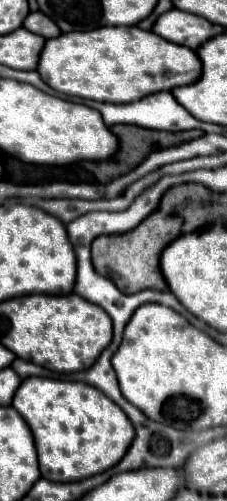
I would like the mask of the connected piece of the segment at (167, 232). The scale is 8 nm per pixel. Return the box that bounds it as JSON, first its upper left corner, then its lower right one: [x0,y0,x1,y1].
[93,211,183,293]

